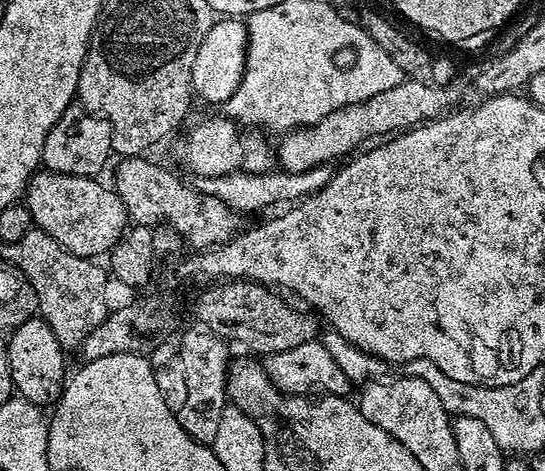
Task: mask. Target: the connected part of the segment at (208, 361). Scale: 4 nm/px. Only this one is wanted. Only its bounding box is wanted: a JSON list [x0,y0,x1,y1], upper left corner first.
[177,329,232,444]

